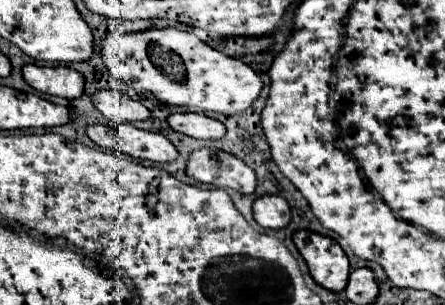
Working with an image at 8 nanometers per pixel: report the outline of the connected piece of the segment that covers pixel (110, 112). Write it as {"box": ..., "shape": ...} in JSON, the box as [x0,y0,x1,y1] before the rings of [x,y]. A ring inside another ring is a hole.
{"box":[92,90,150,124],"shape":[[[100,90],[92,96],[92,102],[98,108],[98,112],[110,122],[130,124],[150,118],[150,110],[146,106],[132,100],[128,94],[116,90]]]}

